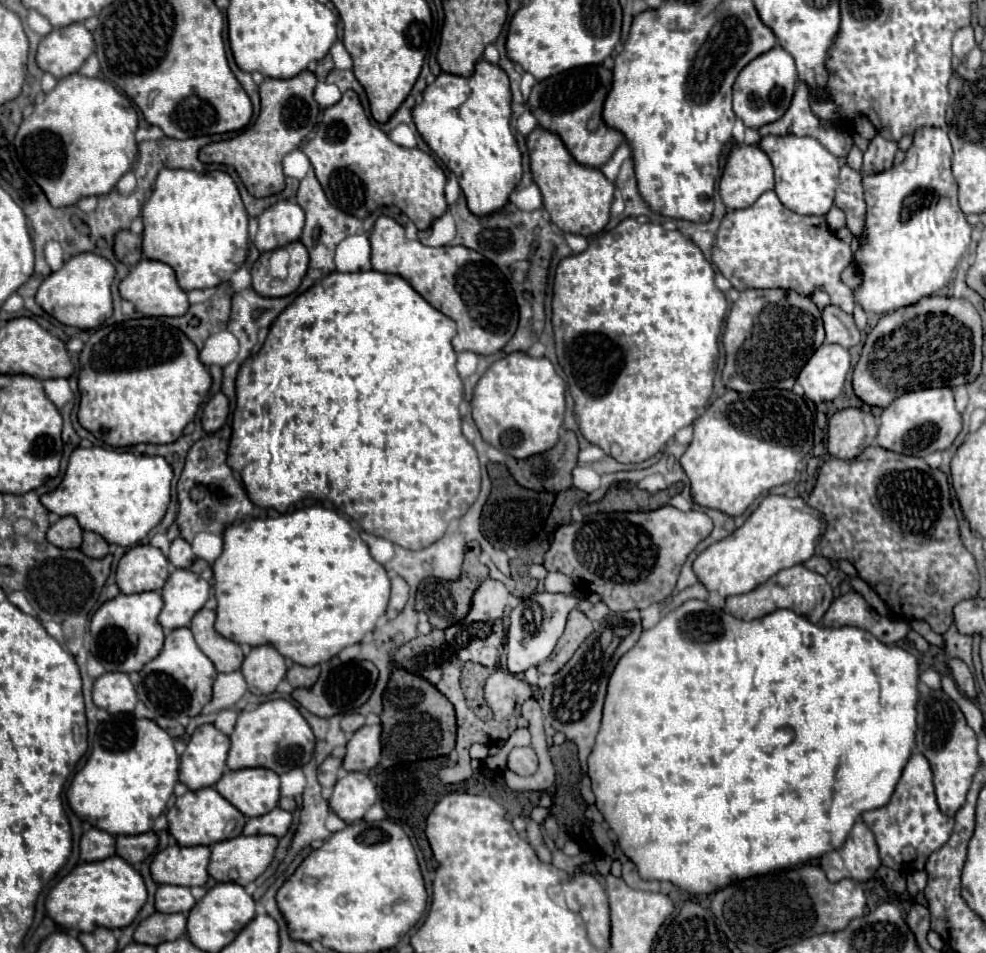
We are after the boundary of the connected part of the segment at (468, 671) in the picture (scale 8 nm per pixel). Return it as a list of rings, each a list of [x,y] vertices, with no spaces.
[[[467,662],[463,666],[463,674],[461,674],[461,688],[465,692],[465,698],[467,698],[467,706],[473,710],[473,712],[485,712],[485,700],[483,700],[483,686],[485,686],[485,680],[487,680],[487,674],[491,672],[491,668],[479,668],[477,666],[477,672],[473,674],[473,664]]]

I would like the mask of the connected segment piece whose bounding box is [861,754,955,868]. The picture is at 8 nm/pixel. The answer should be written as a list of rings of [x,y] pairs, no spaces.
[[[911,754],[889,804],[883,806],[881,810],[877,808],[877,810],[863,812],[861,818],[877,836],[879,858],[881,864],[887,868],[901,868],[903,864],[913,862],[917,854],[925,854],[927,858],[931,852],[935,852],[949,840],[955,824],[953,818],[941,814],[935,802],[931,766],[923,754]]]

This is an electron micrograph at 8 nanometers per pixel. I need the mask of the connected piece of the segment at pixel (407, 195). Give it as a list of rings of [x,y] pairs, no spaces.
[[[347,90],[337,104],[329,106],[323,112],[321,124],[315,128],[315,138],[311,138],[301,150],[311,160],[315,176],[319,184],[323,186],[331,204],[335,204],[335,208],[351,216],[365,218],[365,214],[373,212],[379,206],[397,206],[409,216],[409,220],[417,226],[417,230],[427,230],[431,222],[447,210],[445,192],[443,192],[447,180],[445,180],[443,170],[437,166],[437,162],[429,154],[421,152],[419,148],[401,148],[393,144],[385,132],[381,132],[377,126],[369,122],[353,90]]]

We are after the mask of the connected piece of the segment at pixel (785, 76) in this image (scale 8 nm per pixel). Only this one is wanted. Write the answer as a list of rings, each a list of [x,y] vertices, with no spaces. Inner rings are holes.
[[[779,44],[775,48],[771,48],[771,52],[757,56],[755,60],[751,60],[751,64],[747,64],[747,68],[743,68],[743,72],[735,80],[733,108],[735,108],[737,118],[741,118],[745,126],[755,128],[755,130],[779,120],[791,104],[791,98],[795,92],[795,82],[797,82],[795,60]]]

